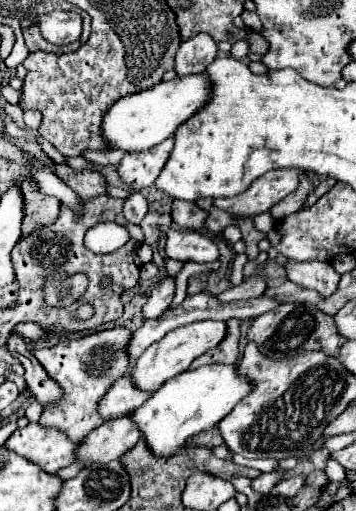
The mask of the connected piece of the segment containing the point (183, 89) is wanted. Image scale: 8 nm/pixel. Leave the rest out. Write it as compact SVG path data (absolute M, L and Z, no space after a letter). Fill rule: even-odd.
M206 72L202 74L190 74L190 76L176 76L170 82L160 82L148 90L130 94L126 98L120 98L112 110L108 110L104 118L104 138L126 152L130 150L146 150L162 140L170 138L178 126L182 126L190 116L200 112L208 102L212 100L212 80Z

